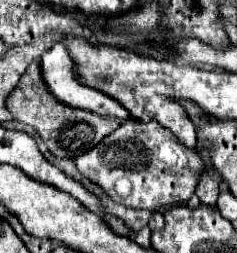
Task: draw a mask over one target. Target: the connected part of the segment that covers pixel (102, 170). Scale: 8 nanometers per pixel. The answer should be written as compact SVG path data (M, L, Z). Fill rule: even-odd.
M151 120L147 124L135 124L133 128L131 122L123 122L121 128L101 140L101 144L97 144L93 150L77 156L75 166L85 178L103 188L105 194L119 204L145 210L163 210L187 202L195 194L195 186L203 172L201 156L195 150L183 146L173 136L173 132L157 124L157 120ZM121 176L129 178L133 184L133 192L125 200L117 198L113 188L115 180Z

